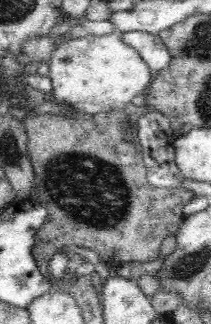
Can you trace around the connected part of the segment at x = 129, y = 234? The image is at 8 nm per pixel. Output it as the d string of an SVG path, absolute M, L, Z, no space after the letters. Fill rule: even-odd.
M48 107L43 109L41 113L34 115L32 117L26 116L23 119L23 126L27 131L28 136L28 153L33 164L33 169L35 170L35 184L37 191L35 196L38 197L38 201L41 205L45 206L45 209L48 211L48 218L42 224L42 228L37 232L37 237L35 238L36 246L33 250L33 256L40 268L40 271L47 277L51 277L51 271L48 268L48 263L56 253L58 253L59 249L62 249L63 246L80 246L82 248L88 248L98 253L101 256L101 261L108 264L111 268L120 265L121 263L130 263L130 262L151 262L158 257L160 257L160 247L162 242L166 237L170 235L176 235L179 231L181 225L185 221L185 216L183 215L183 208L186 203L189 203L194 197L195 194L181 187L178 188L158 188L154 185L150 184L150 181L144 177L147 173L144 173L144 169L142 169L142 177L134 177L134 183L132 183L132 179L130 181L126 181L126 169L118 169L118 153L116 153L116 145L118 143L122 143L122 140L129 140L130 143L133 143L137 148L136 152L136 165L140 165L142 163L143 152L141 151L141 146L139 145L139 137L137 134L138 125L136 124L136 120L133 120L133 126L130 126L129 118L130 115L124 113L124 110L121 108L112 109L110 113L98 113L96 115L88 115L84 113L76 113L76 115L70 115L68 113L68 117L62 117L62 115L56 115L56 113L52 113L54 109L50 109L48 111Z

